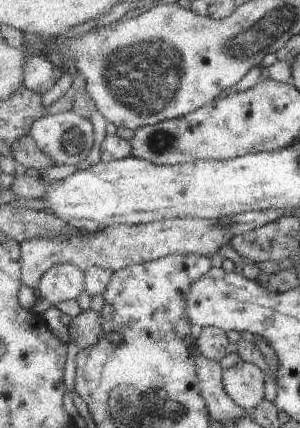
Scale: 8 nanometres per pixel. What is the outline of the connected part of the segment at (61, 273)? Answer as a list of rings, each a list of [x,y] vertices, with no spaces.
[[[61,264],[51,268],[42,277],[38,295],[51,305],[77,300],[86,291],[85,271],[73,264]]]

